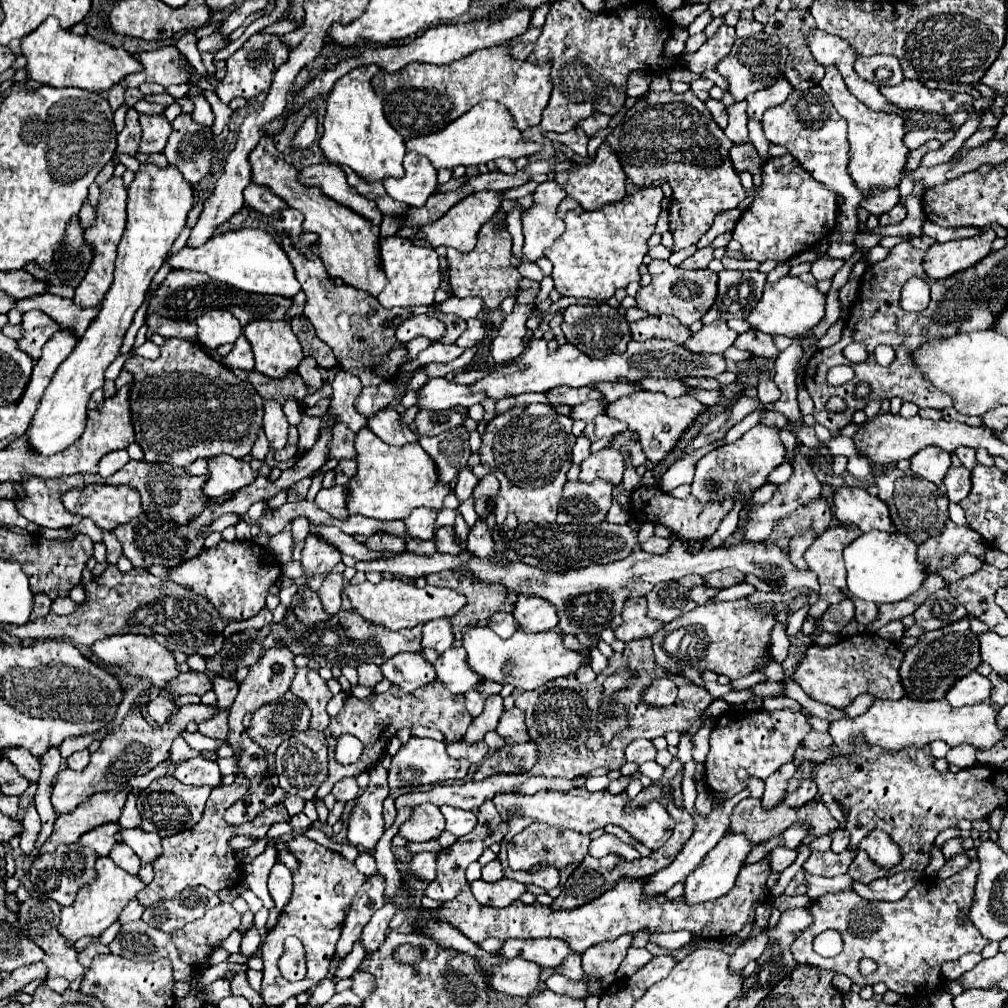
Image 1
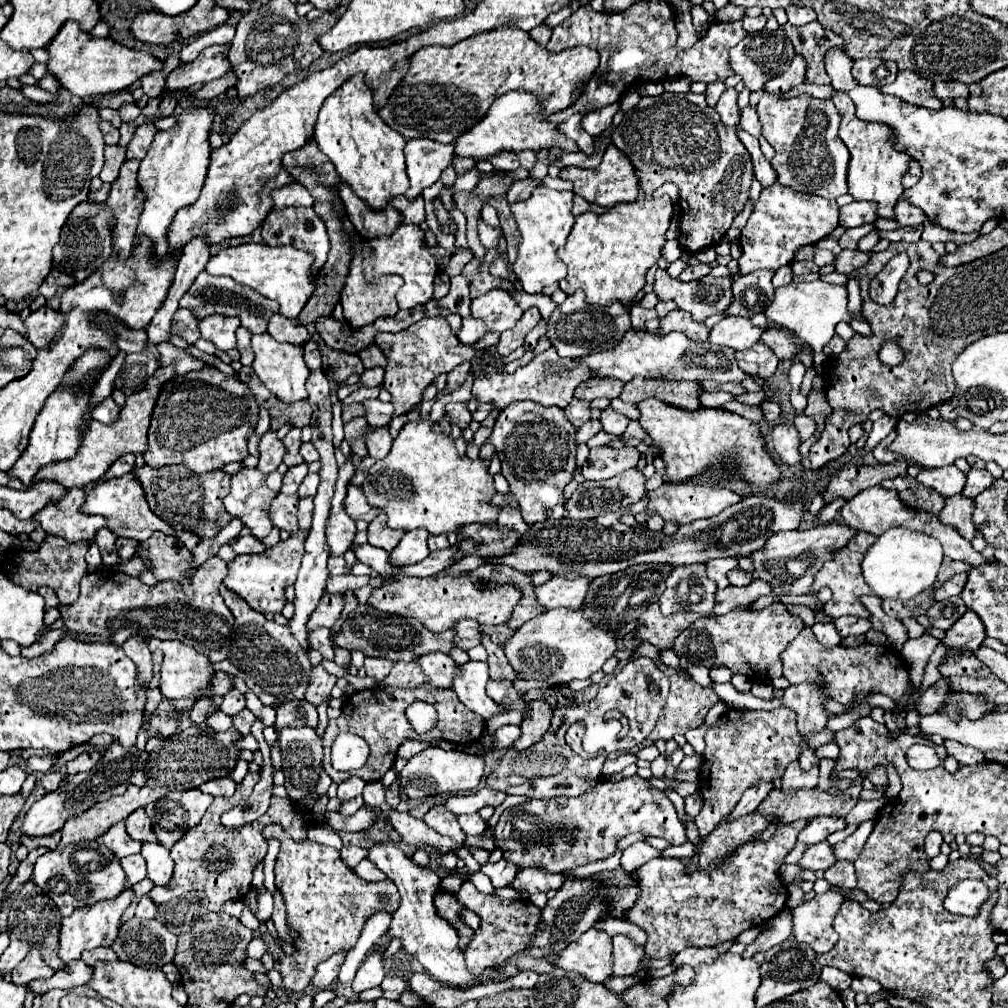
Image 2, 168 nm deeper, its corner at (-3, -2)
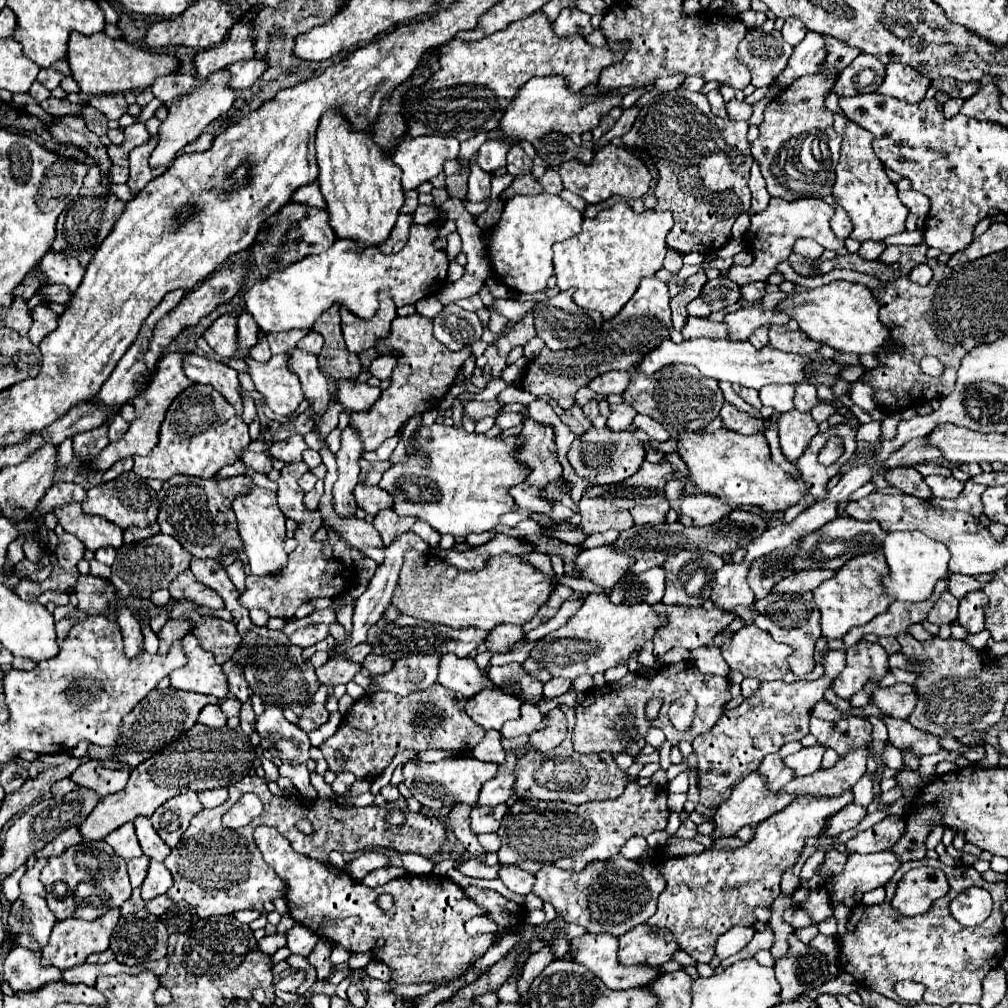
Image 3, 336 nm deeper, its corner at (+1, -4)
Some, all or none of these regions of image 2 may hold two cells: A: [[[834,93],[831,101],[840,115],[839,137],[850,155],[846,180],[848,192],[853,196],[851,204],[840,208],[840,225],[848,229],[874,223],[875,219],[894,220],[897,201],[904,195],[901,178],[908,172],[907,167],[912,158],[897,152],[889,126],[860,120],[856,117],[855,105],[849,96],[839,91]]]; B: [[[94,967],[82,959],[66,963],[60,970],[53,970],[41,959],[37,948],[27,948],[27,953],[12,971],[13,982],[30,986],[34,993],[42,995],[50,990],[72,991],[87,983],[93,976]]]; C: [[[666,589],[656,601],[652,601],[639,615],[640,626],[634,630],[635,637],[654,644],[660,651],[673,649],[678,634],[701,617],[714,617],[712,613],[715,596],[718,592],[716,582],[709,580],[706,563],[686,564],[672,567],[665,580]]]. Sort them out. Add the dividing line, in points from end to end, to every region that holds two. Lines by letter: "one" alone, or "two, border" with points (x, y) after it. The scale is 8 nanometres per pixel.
A: two, border (853, 201), (871, 201), (875, 205), (878, 218)
B: two, border (56, 971), (48, 977), (36, 979), (27, 984)
C: two, border (657, 601), (659, 609), (664, 614), (672, 614), (680, 610), (711, 613)

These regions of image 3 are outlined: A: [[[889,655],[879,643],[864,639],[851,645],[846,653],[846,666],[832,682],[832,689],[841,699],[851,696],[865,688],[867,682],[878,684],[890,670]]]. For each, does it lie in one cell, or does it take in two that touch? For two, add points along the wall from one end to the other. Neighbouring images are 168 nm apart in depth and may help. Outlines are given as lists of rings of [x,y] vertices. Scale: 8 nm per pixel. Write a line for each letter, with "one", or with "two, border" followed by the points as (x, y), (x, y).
A: one

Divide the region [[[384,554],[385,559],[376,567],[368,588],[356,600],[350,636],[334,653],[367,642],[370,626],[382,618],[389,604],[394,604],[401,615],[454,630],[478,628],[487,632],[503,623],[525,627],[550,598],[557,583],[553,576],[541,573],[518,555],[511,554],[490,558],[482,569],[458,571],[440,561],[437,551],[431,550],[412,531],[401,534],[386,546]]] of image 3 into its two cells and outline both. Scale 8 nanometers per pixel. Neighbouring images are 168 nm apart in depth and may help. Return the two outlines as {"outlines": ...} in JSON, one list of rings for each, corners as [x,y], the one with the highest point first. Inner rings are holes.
{"outlines":[[[[412,531],[401,534],[401,537],[398,537],[396,541],[385,547],[385,559],[381,565],[376,567],[375,574],[373,579],[369,582],[368,588],[356,600],[352,615],[352,632],[350,632],[350,636],[345,640],[341,647],[336,647],[334,649],[334,653],[368,641],[370,626],[377,623],[377,621],[382,618],[382,615],[386,610],[385,608],[391,604],[393,593],[395,593],[396,587],[398,587],[398,578],[400,578],[400,571],[403,566],[405,553],[408,553],[409,551],[424,553],[430,550],[430,546],[428,546],[418,534],[415,534],[415,532]]],[[[435,550],[424,553],[409,551],[404,555],[391,604],[397,607],[401,615],[433,625],[445,625],[454,630],[478,628],[487,632],[490,627],[503,623],[527,626],[550,598],[556,583],[553,576],[541,573],[518,555],[494,556],[482,569],[465,572],[440,561]]]]}

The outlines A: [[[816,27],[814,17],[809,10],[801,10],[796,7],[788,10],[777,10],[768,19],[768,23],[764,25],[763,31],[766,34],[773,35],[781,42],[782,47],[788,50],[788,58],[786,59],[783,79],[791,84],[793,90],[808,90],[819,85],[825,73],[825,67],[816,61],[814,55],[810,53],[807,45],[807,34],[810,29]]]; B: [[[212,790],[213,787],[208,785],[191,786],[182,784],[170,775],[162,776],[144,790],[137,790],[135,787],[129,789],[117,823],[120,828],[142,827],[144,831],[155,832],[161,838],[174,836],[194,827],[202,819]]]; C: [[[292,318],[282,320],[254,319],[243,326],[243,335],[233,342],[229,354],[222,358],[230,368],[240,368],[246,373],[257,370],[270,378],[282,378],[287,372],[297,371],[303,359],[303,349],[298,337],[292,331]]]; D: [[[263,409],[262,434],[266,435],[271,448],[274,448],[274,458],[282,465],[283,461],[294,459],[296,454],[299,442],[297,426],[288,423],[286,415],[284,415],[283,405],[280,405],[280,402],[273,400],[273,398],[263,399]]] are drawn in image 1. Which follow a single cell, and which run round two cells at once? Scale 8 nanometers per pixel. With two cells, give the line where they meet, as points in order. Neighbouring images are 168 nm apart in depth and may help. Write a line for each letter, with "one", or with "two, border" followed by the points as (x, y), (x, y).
A: one
B: two, border (139, 790), (136, 796), (135, 808), (139, 814), (141, 826)
C: two, border (243, 334), (250, 345), (254, 363), (253, 367)
D: two, border (291, 425), (288, 428), (285, 444), (275, 451)

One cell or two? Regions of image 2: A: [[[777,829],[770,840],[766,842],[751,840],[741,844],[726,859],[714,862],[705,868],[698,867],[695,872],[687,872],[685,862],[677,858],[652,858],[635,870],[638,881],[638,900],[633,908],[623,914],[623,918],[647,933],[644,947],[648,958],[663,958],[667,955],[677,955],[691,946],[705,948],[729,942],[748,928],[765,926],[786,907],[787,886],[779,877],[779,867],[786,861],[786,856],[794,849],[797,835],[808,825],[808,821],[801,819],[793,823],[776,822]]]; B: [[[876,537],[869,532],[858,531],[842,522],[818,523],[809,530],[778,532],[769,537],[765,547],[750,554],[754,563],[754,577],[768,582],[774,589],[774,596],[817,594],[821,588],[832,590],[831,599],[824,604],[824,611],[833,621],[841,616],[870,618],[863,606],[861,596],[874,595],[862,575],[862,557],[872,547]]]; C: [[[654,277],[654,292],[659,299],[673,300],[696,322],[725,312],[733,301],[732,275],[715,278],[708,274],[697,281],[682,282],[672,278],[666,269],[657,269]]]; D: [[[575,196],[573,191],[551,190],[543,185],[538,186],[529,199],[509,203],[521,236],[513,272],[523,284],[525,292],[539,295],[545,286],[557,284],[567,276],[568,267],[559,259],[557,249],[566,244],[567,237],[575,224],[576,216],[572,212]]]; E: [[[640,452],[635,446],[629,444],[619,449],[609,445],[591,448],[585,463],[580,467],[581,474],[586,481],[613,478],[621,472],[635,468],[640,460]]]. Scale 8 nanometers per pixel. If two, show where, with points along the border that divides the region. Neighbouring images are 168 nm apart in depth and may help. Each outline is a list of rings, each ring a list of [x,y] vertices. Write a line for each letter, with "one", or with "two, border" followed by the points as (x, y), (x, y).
A: one
B: two, border (858, 531), (814, 574), (808, 588), (810, 591)
C: one
D: one
E: one

